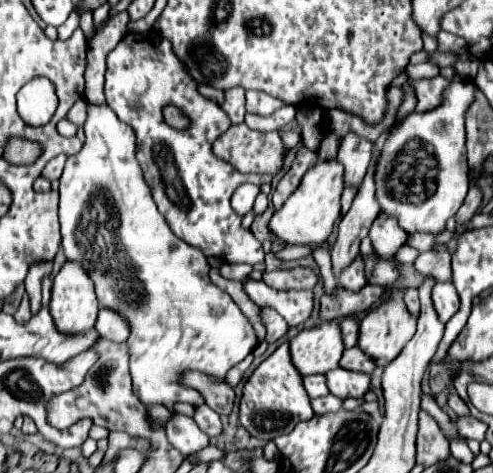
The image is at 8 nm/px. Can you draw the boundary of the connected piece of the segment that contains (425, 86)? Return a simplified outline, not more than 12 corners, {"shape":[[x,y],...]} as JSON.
{"shape":[[442,76],[412,82],[416,112],[430,112],[444,100],[450,80]]}

